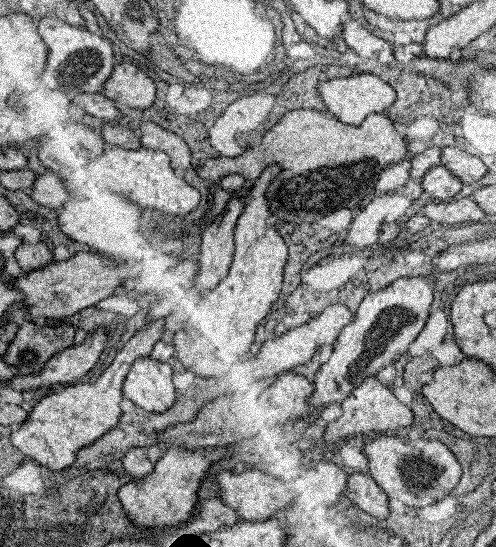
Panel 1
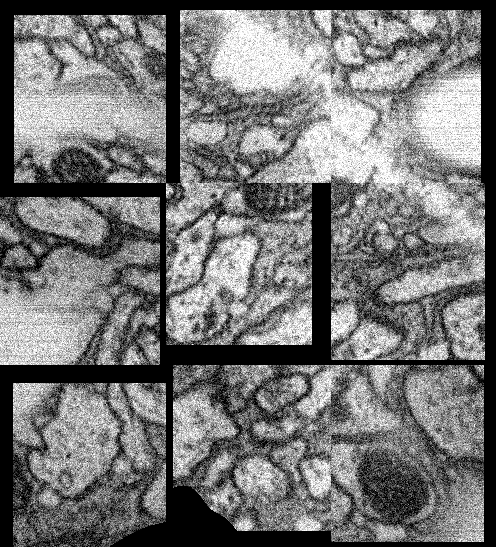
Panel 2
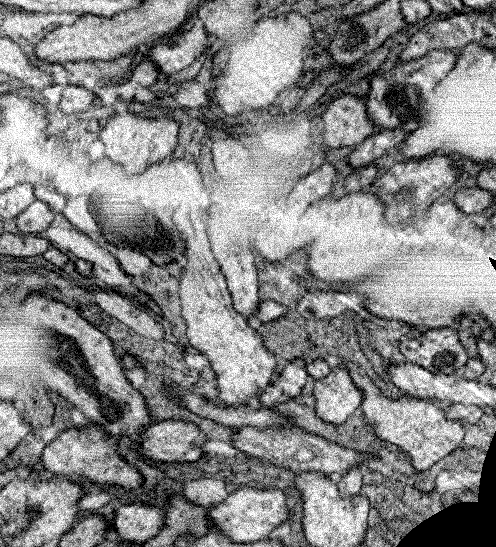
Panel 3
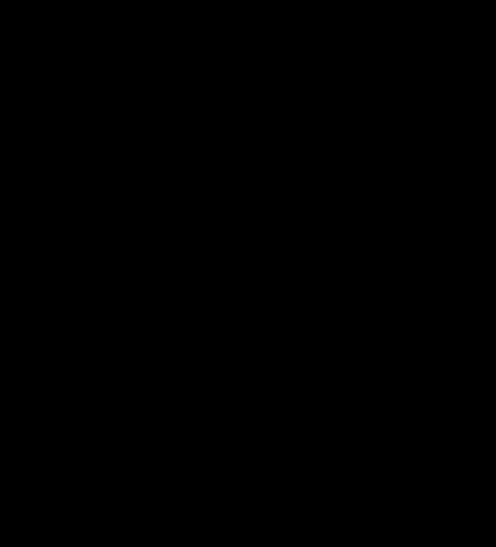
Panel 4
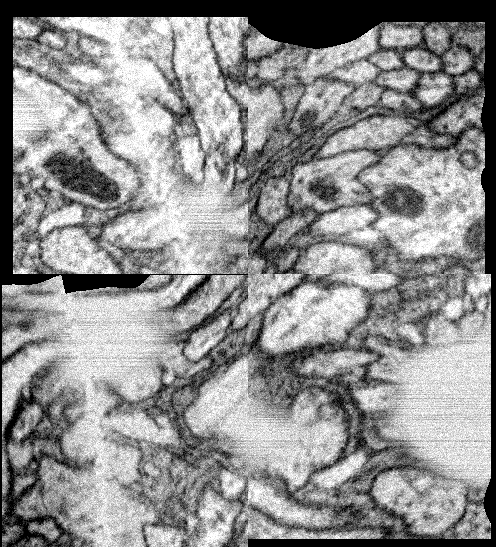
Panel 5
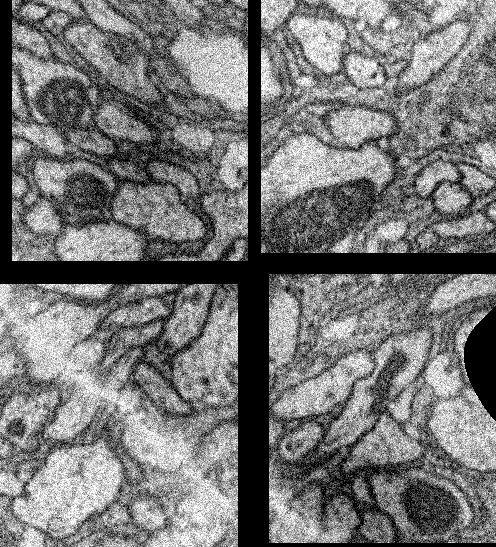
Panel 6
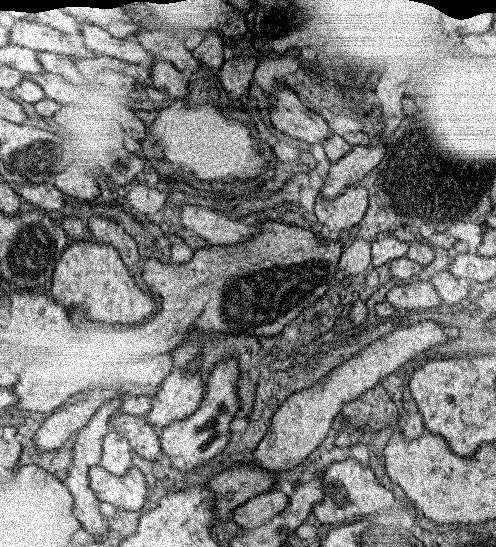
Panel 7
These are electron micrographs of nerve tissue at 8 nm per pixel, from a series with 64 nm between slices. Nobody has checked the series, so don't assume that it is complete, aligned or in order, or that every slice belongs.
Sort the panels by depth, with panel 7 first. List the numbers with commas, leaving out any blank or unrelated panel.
7, 2, 6, 1, 3, 5

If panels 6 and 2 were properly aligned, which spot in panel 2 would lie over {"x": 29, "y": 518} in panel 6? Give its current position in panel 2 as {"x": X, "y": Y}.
{"x": 41, "y": 470}

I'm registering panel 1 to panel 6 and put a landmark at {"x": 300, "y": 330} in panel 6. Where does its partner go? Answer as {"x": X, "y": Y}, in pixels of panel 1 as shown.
{"x": 281, "y": 276}

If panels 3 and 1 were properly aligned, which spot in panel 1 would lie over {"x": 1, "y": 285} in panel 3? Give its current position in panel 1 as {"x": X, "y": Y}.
{"x": 466, "y": 253}

